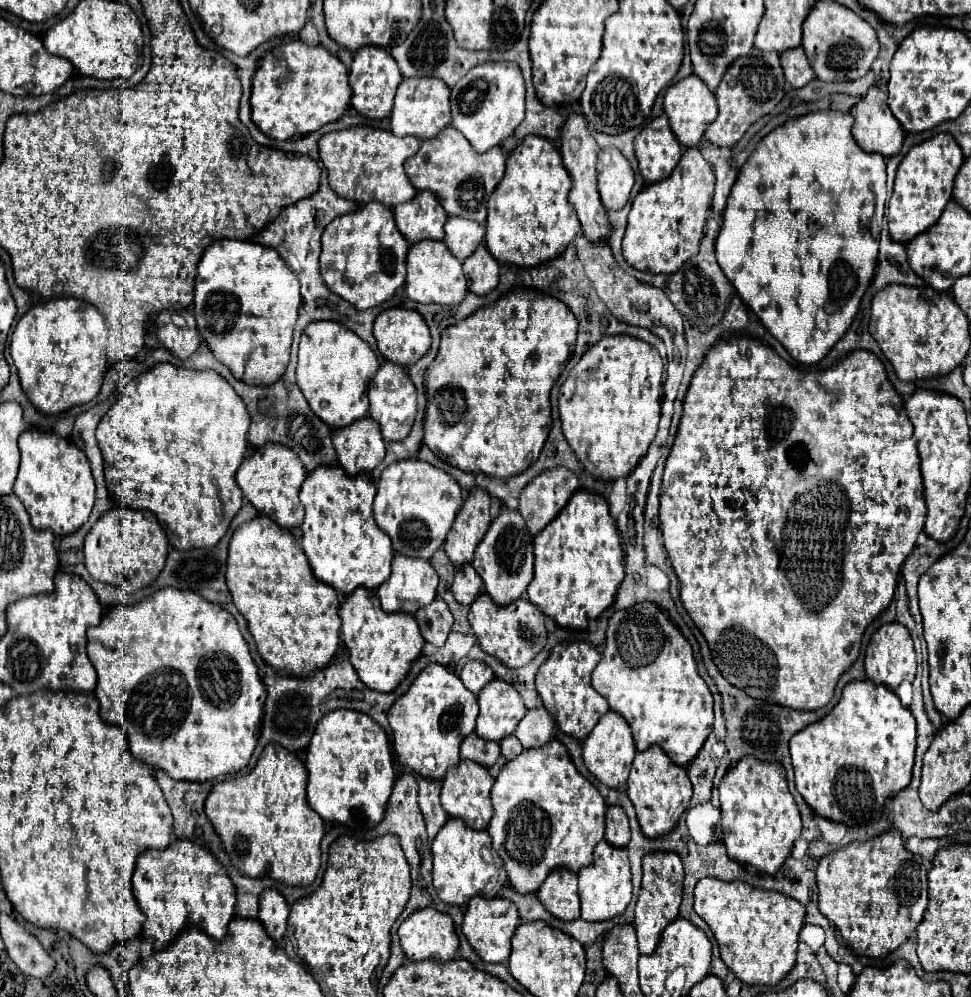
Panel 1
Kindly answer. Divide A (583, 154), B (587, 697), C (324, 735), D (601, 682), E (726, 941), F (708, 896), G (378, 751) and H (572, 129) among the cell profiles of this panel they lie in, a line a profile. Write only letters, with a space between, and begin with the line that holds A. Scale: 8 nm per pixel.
A H
B
C G
D
E F

